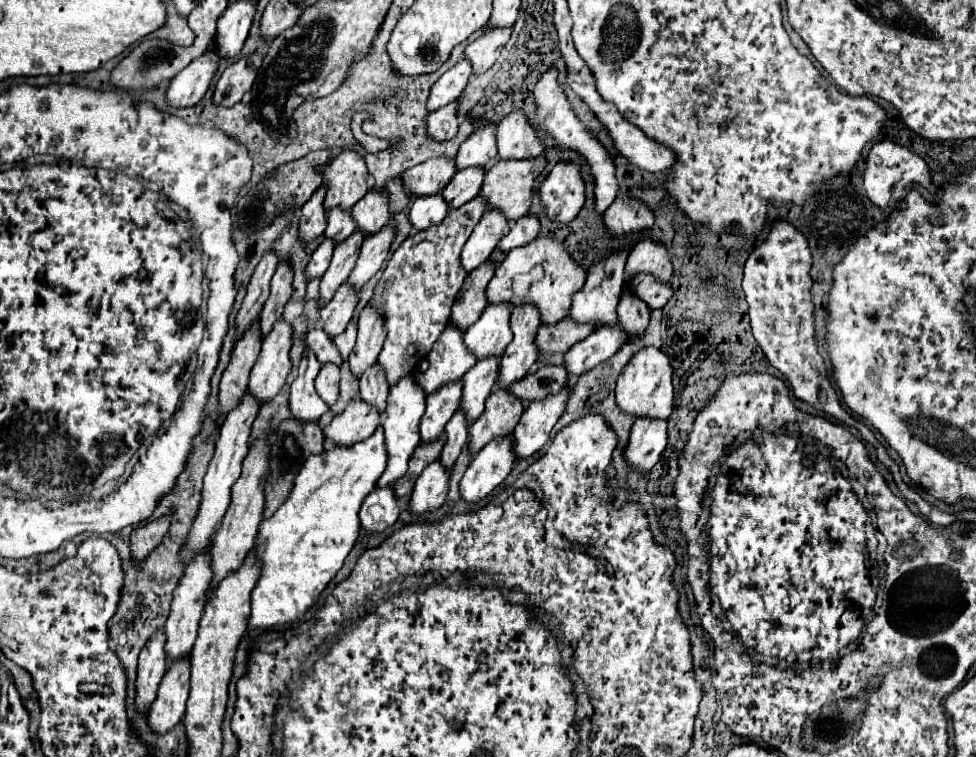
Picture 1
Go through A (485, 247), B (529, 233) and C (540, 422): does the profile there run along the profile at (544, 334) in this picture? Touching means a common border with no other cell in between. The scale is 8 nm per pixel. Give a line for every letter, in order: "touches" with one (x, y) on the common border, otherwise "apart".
A: apart
B: apart
C: apart

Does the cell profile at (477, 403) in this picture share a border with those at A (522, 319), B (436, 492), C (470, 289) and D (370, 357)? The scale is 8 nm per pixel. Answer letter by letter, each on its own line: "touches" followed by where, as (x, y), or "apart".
A: touches (498, 373)
B: apart
C: apart
D: apart

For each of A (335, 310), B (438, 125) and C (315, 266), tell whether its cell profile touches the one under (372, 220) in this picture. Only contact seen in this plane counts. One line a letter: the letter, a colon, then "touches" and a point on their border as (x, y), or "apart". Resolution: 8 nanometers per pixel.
A: apart
B: apart
C: apart

